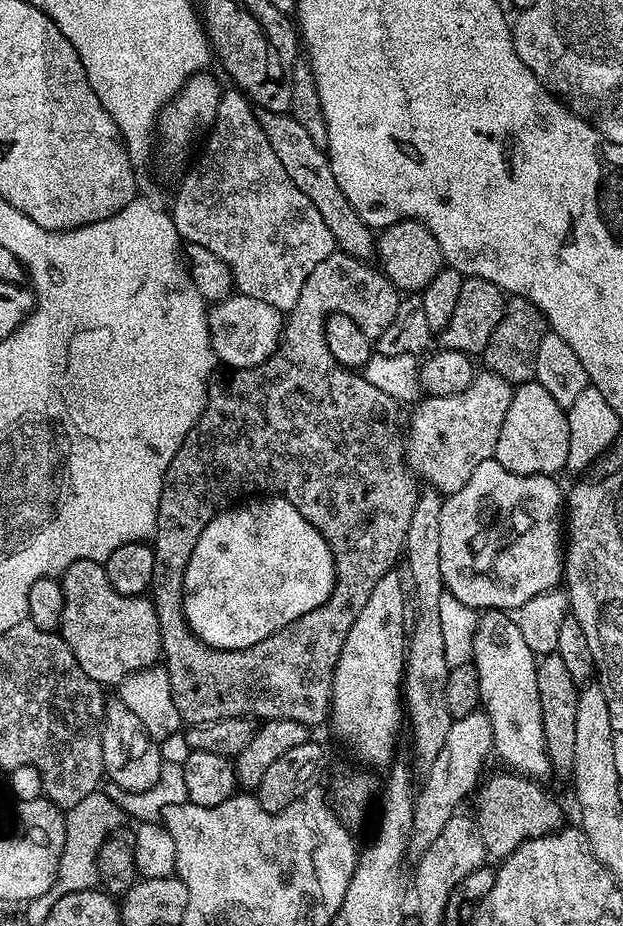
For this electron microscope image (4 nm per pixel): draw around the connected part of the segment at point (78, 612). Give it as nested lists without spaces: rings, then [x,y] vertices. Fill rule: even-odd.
[[[75,560],[59,581],[64,599],[59,635],[95,684],[119,686],[130,674],[151,668],[161,659],[160,623],[147,595],[118,594],[106,578],[103,563],[94,560]]]

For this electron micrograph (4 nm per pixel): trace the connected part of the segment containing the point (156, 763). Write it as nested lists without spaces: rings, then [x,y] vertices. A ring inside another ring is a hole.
[[[112,698],[104,706],[104,722],[100,726],[102,734],[102,762],[104,775],[113,784],[124,791],[146,791],[159,780],[161,745],[149,736],[146,726],[138,722],[134,710],[126,706],[118,698]]]

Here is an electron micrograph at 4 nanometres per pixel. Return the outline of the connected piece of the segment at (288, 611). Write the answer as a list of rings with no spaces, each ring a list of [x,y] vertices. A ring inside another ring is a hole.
[[[265,495],[263,498],[252,498],[247,502],[237,503],[235,506],[229,506],[222,512],[218,512],[216,517],[202,530],[202,538],[194,546],[194,554],[190,554],[190,562],[184,568],[184,623],[188,626],[188,631],[196,635],[196,639],[207,644],[209,649],[219,650],[222,652],[237,652],[243,648],[252,648],[258,642],[270,638],[278,630],[282,630],[290,622],[302,618],[310,610],[318,606],[329,603],[332,599],[332,591],[336,585],[336,563],[332,557],[330,546],[290,502],[286,502],[280,496]]]

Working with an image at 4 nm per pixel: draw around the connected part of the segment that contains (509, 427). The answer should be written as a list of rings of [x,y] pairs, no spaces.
[[[536,381],[519,384],[513,389],[510,407],[495,443],[496,459],[511,473],[523,476],[557,475],[563,471],[568,458],[570,432],[567,411]]]

